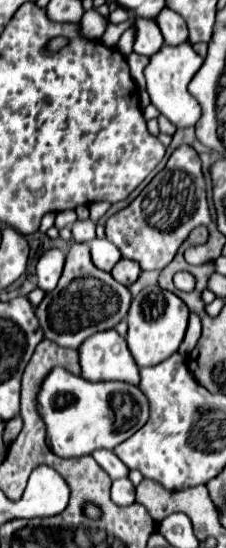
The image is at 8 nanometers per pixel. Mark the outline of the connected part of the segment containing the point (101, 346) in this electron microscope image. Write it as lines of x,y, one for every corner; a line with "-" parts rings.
107,329
95,333
79,347
81,377
87,381
129,381
139,383
137,365
127,349
125,339
115,331

